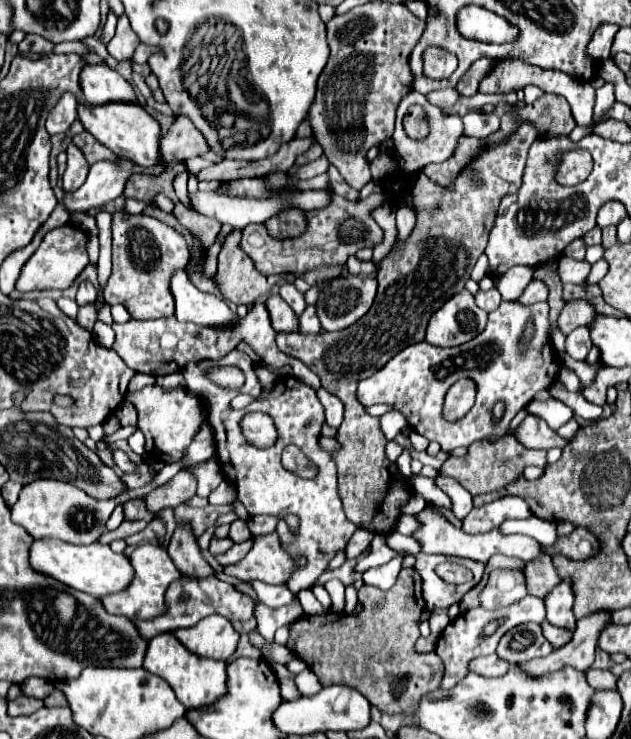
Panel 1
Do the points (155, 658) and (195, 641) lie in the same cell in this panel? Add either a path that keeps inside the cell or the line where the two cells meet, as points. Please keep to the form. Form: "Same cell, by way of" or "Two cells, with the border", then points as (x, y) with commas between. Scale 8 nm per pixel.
Two cells, with the border (173, 632), (179, 639), (179, 642), (191, 652), (197, 654), (197, 656), (229, 662)

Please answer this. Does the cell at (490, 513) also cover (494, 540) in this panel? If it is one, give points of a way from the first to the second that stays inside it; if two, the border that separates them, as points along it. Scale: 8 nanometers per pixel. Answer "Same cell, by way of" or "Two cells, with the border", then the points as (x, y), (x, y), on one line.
Two cells, with the border (462, 528), (462, 530), (466, 532), (466, 534), (472, 535), (485, 534), (487, 532), (492, 531), (495, 528), (500, 528)

